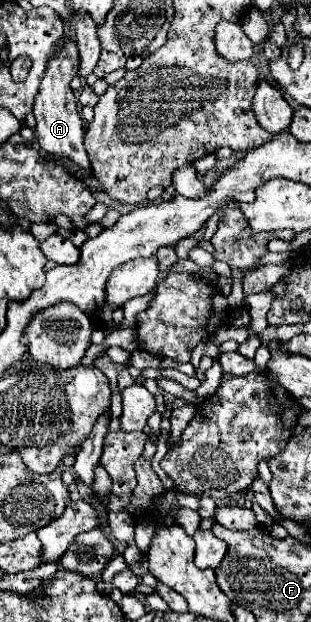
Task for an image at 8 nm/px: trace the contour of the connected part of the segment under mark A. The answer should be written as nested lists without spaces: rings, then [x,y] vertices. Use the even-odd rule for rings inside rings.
[[[65,38],[65,46],[63,50],[59,50],[47,64],[47,72],[39,84],[39,94],[35,98],[35,106],[33,106],[33,114],[37,118],[37,140],[41,150],[45,150],[51,156],[59,156],[59,158],[67,158],[73,164],[81,166],[83,170],[89,170],[89,156],[85,152],[83,146],[83,138],[85,138],[85,128],[83,128],[83,120],[77,112],[77,100],[75,94],[69,86],[69,82],[73,80],[73,76],[77,76],[79,70],[79,56],[77,56],[77,46],[73,40]]]

